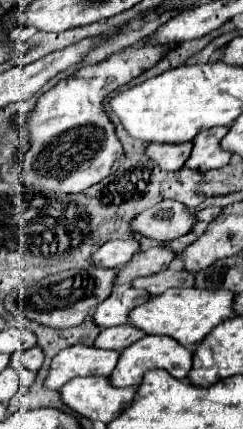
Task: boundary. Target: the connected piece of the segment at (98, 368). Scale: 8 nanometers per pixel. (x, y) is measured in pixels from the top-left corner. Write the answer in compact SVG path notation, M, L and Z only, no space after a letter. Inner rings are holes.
M84 344L64 348L54 356L44 386L58 390L62 384L76 376L110 376L118 364L118 356L118 350L100 350Z

